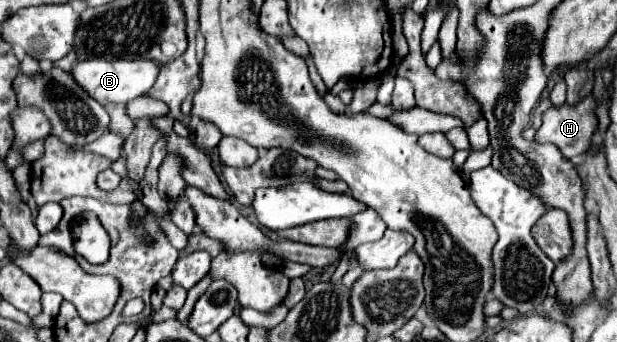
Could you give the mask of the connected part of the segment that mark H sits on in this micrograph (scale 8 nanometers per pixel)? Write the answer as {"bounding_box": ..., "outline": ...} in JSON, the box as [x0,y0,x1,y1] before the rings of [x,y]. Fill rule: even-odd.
{"bounding_box":[535,94,599,158],"outline":[[[595,94],[585,96],[573,106],[567,102],[561,106],[551,106],[543,114],[543,124],[537,130],[535,140],[555,144],[567,158],[587,152],[599,124],[597,106],[599,100]]]}

